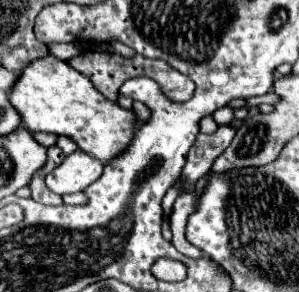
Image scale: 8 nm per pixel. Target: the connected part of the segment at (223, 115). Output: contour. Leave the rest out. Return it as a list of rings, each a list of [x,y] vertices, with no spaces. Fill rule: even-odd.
[[[222,106],[222,108],[218,108],[212,116],[214,116],[214,120],[216,120],[218,126],[230,126],[230,124],[234,122],[234,108]]]

